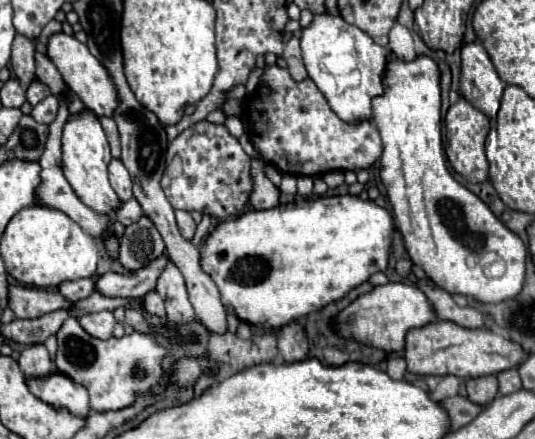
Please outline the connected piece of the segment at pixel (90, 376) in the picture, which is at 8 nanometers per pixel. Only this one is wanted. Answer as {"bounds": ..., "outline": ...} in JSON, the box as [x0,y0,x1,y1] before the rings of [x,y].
{"bounds":[56,318,168,412],"outline":[[[68,318],[56,336],[56,368],[74,382],[86,386],[90,394],[90,408],[94,412],[124,410],[126,406],[132,406],[138,396],[148,394],[162,380],[162,360],[168,350],[148,332],[132,332],[122,338],[112,336],[108,340],[98,340],[86,334],[76,318]]]}

